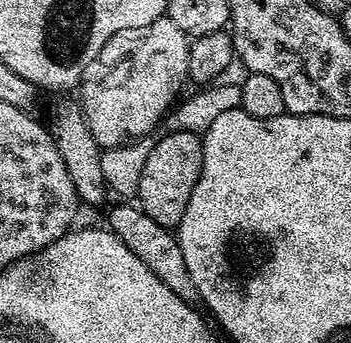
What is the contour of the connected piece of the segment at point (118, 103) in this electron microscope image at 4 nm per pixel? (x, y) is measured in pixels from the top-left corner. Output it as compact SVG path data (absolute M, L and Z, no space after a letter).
M157 19L139 39L142 40L131 49L130 56L120 60L99 83L93 83L90 77L81 80L82 116L99 148L120 147L149 136L150 130L161 119L163 122L164 116L171 110L182 82L187 82L191 40L180 33L171 19Z

